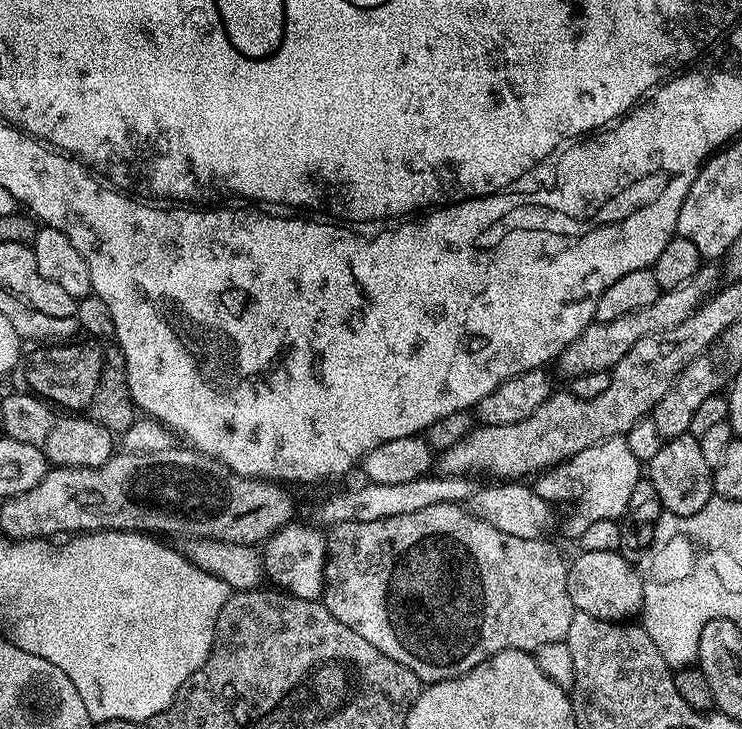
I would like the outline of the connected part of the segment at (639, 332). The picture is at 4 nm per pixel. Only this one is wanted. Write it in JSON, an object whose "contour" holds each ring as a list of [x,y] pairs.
{"contour":[[[705,263],[700,271],[694,274],[694,278],[690,278],[680,288],[661,291],[658,302],[650,302],[650,306],[642,306],[639,310],[630,310],[630,314],[622,314],[619,318],[614,318],[614,322],[594,322],[586,326],[584,333],[574,338],[574,342],[570,342],[566,350],[562,350],[558,358],[561,374],[565,378],[571,378],[587,372],[608,372],[631,350],[634,342],[642,342],[642,338],[655,332],[670,330],[678,326],[678,322],[686,322],[689,314],[695,312],[704,303],[706,297],[721,283],[721,280],[721,269],[715,263]]]}

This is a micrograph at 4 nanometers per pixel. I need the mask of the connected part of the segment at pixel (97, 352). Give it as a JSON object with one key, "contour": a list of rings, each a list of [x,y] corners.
{"contour":[[[76,339],[33,347],[36,349],[22,360],[27,391],[68,414],[83,413],[92,404],[94,390],[98,390],[98,382],[102,378],[100,360],[105,351],[96,345],[99,343],[95,339]]]}

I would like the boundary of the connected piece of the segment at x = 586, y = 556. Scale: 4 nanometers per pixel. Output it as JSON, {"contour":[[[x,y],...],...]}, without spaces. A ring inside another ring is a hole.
{"contour":[[[588,551],[579,553],[577,557],[575,562],[572,562],[568,567],[566,582],[566,588],[575,611],[613,622],[625,621],[641,611],[644,600],[641,578],[637,567],[631,561],[625,559],[619,552],[612,551]]]}

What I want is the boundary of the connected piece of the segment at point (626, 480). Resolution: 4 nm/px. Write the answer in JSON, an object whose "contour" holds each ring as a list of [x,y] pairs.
{"contour":[[[615,436],[612,440],[605,440],[602,444],[595,444],[578,454],[572,459],[563,461],[547,469],[541,475],[541,480],[534,484],[537,494],[553,506],[559,504],[572,504],[572,513],[568,516],[568,532],[572,538],[578,538],[586,526],[603,520],[620,520],[624,515],[626,506],[630,502],[630,493],[634,486],[642,479],[642,462],[634,458],[627,439],[624,436]]]}

